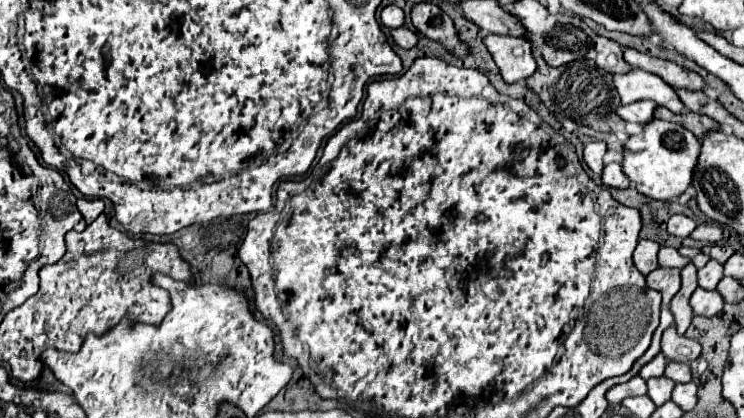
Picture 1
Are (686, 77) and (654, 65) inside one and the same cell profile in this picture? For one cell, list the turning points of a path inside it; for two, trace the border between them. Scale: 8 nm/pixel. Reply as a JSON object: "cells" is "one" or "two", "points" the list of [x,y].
{"cells":"one","points":[[670,74]]}

